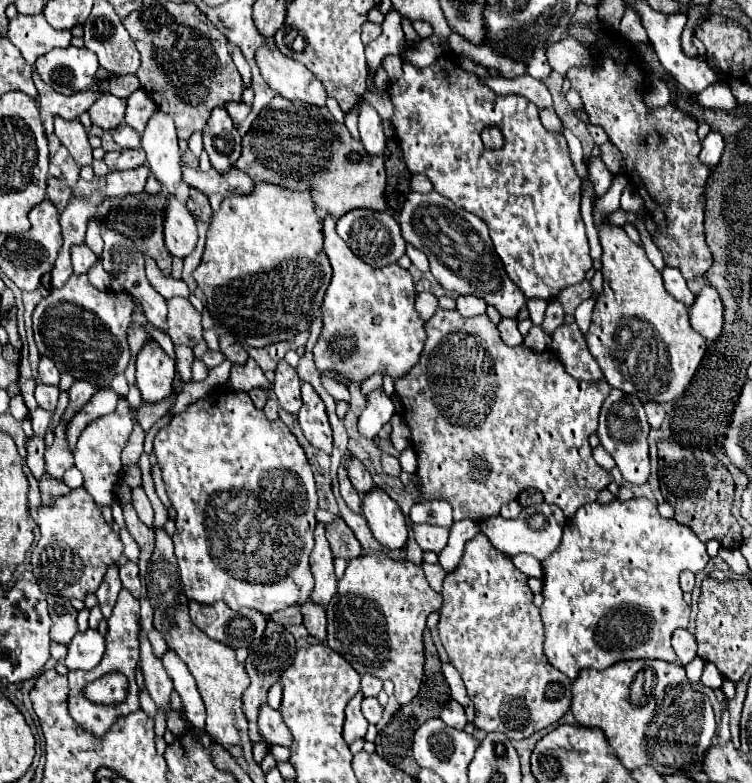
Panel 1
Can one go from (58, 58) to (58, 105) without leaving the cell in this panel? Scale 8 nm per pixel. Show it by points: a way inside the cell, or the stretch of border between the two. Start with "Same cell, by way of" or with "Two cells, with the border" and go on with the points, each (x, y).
Two cells, with the border (35, 72), (39, 74), (39, 77), (48, 86), (51, 86), (56, 92), (65, 95), (86, 91), (96, 83)

